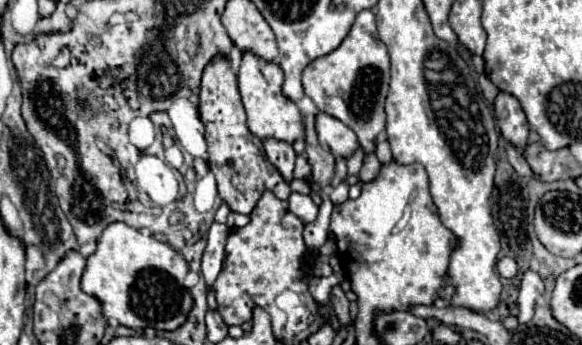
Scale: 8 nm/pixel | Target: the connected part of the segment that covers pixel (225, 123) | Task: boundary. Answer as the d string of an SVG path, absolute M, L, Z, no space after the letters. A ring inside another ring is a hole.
M223 54L213 56L203 70L199 92L199 116L205 126L209 166L215 174L219 196L223 202L229 204L233 212L251 214L265 190L271 190L281 200L289 198L289 182L285 182L281 172L267 160L261 140L253 136L247 128L247 118L237 88L237 76L231 70L231 60Z

